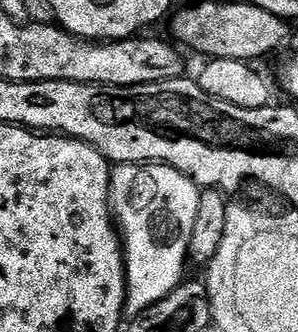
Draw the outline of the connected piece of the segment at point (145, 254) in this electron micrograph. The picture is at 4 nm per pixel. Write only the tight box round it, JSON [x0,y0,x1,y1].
[111,164,228,314]

